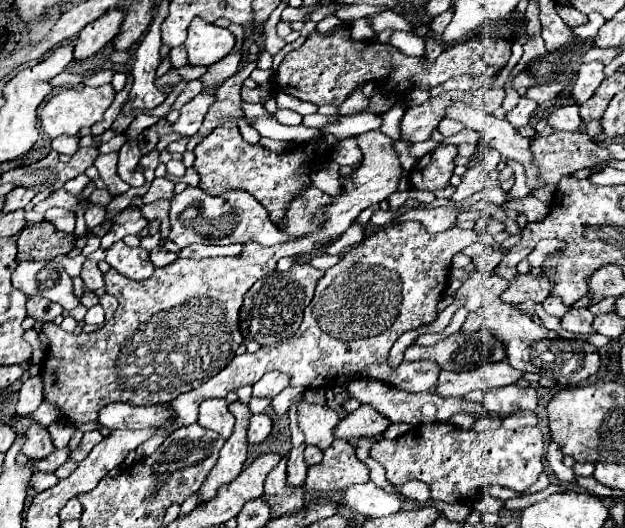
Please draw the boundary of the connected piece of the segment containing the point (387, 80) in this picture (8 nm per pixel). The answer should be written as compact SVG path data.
M342 23L332 35L320 35L314 31L302 47L290 51L280 63L274 83L284 93L314 105L340 105L356 87L362 87L368 81L384 85L386 91L392 91L399 85L400 96L410 93L414 87L430 91L456 75L482 75L490 69L502 69L512 53L510 37L512 29L506 25L484 29L480 35L462 41L460 45L450 45L436 57L436 61L428 61L426 55L408 57L398 49L378 41L352 41L348 25Z

